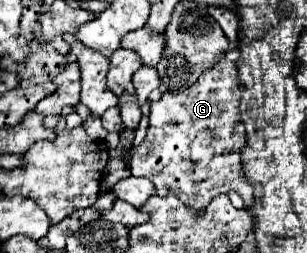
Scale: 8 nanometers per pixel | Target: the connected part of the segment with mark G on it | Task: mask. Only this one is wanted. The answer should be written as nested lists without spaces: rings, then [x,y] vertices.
[[[232,48],[218,66],[206,70],[192,86],[182,90],[180,94],[164,92],[160,100],[150,102],[150,126],[148,134],[142,140],[142,146],[132,148],[132,174],[148,178],[160,196],[174,190],[174,194],[190,208],[202,210],[210,204],[210,200],[218,194],[228,194],[230,190],[236,190],[246,208],[252,206],[252,194],[254,188],[248,186],[242,168],[240,168],[240,154],[246,146],[246,132],[240,122],[240,82],[238,82],[238,68],[236,58],[240,56],[238,48]]]

